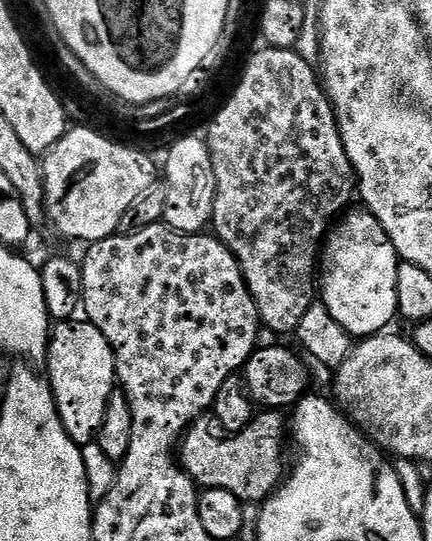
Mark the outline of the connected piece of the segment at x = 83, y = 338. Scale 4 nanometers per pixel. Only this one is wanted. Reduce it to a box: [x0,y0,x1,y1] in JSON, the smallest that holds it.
[46,320,116,447]

